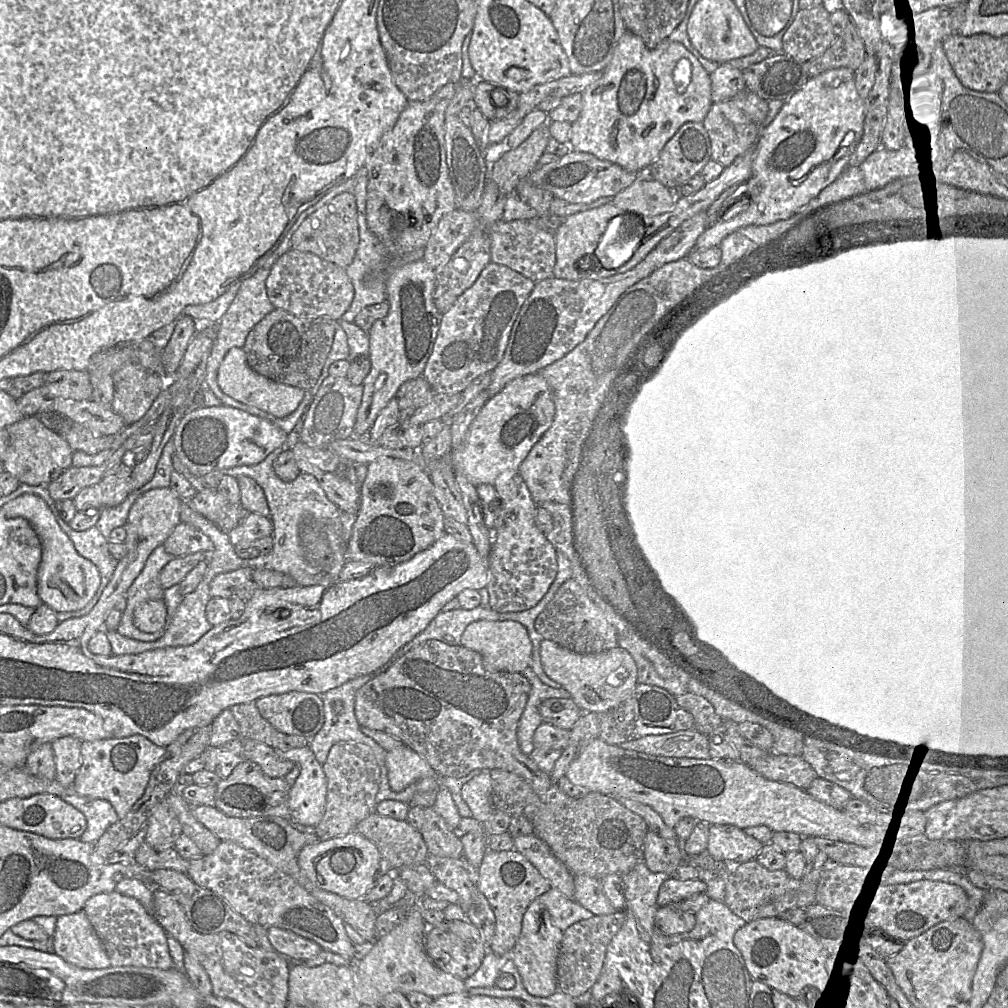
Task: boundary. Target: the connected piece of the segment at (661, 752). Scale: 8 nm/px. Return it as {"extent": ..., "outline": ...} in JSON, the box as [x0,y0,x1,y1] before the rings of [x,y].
{"extent":[619,729,708,759],"outline":[[[690,729],[663,735],[648,735],[621,743],[619,747],[653,756],[707,759],[708,743],[708,735]]]}

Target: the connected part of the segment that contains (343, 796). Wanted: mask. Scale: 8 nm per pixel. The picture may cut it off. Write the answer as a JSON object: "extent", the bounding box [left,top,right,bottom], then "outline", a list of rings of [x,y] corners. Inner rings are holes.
{"extent":[313,742,380,841],"outline":[[[359,742],[336,743],[322,766],[327,779],[325,813],[321,822],[313,828],[320,841],[341,837],[356,830],[362,820],[374,813],[380,782],[380,768],[373,752]]]}

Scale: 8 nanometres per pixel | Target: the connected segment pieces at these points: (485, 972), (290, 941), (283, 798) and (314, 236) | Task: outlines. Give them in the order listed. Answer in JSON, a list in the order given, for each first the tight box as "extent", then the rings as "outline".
[{"extent":[464,949,519,990],"outline":[[[487,949],[487,953],[479,969],[464,980],[466,990],[476,987],[493,987],[497,978],[504,973],[516,977],[519,974],[514,963],[514,954],[510,950],[502,955],[496,955]]]},{"extent":[267,927,323,961],"outline":[[[270,927],[267,932],[275,951],[288,960],[307,961],[317,957],[323,950],[315,942],[288,930]]]},{"extent":[214,760,291,821],"outline":[[[243,760],[233,769],[228,777],[217,784],[214,807],[225,815],[233,818],[279,817],[291,821],[291,814],[288,807],[289,790],[290,786],[286,783],[284,778],[270,778],[263,773],[256,763]]]},{"extent":[291,192,359,269],"outline":[[[352,192],[336,195],[324,206],[308,216],[293,233],[291,249],[312,253],[322,260],[346,269],[355,256],[359,244],[356,200]]]}]

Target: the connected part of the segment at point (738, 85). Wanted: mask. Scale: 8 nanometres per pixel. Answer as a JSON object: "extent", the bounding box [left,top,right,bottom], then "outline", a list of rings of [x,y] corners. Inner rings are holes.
{"extent":[710,64,746,103],"outline":[[[720,64],[720,66],[710,74],[710,79],[713,103],[731,100],[738,93],[746,90],[742,70],[728,64]]]}

